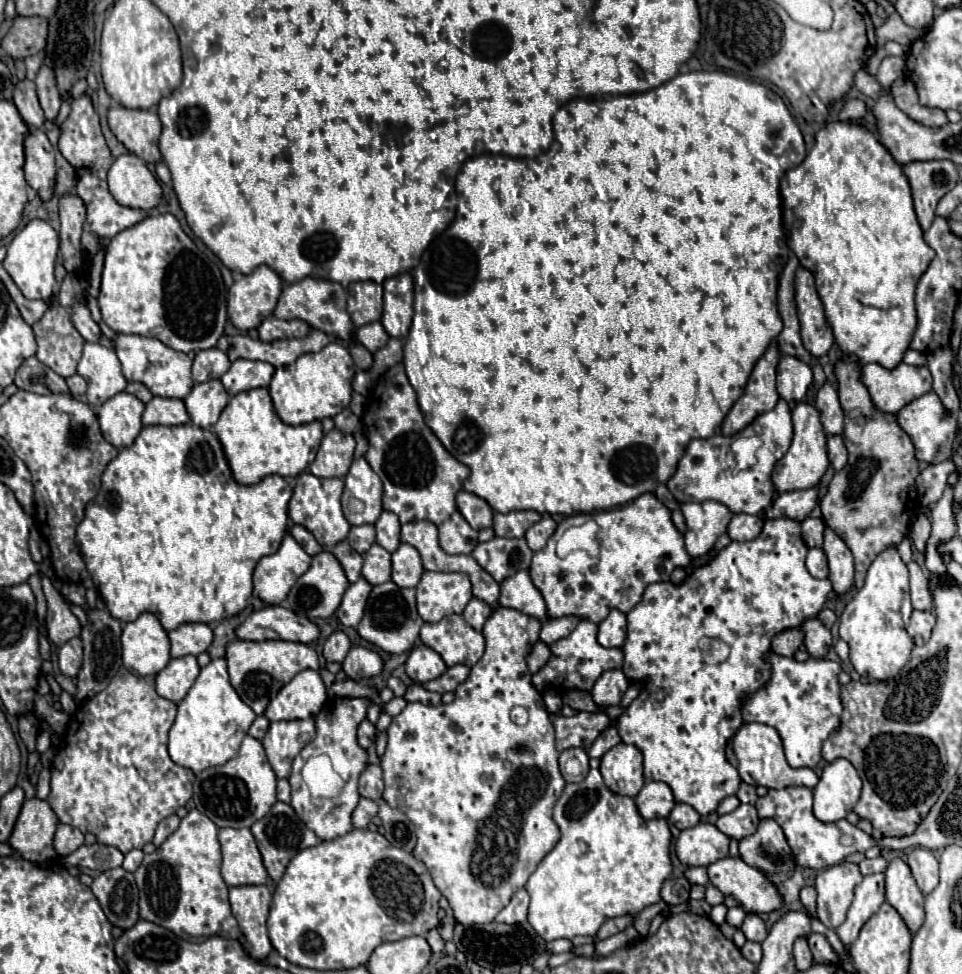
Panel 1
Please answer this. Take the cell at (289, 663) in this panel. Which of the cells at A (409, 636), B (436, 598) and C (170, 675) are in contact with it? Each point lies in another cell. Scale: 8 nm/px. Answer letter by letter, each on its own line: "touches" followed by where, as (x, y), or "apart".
A: apart
B: apart
C: apart

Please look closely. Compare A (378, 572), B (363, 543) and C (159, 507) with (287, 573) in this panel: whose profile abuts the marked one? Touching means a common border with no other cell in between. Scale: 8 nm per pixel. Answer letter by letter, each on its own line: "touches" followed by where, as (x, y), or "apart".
A: apart
B: apart
C: touches (260, 559)

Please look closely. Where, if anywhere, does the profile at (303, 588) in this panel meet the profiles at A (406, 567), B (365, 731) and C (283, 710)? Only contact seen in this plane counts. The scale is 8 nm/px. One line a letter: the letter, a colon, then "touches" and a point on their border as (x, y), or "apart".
A: apart
B: apart
C: apart

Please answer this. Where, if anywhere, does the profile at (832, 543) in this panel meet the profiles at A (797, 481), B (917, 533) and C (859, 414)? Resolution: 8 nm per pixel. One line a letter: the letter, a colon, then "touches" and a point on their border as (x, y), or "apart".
A: apart
B: apart
C: touches (847, 547)

